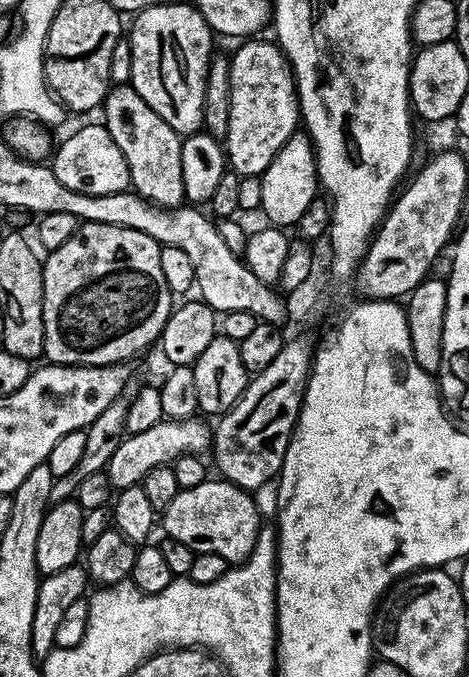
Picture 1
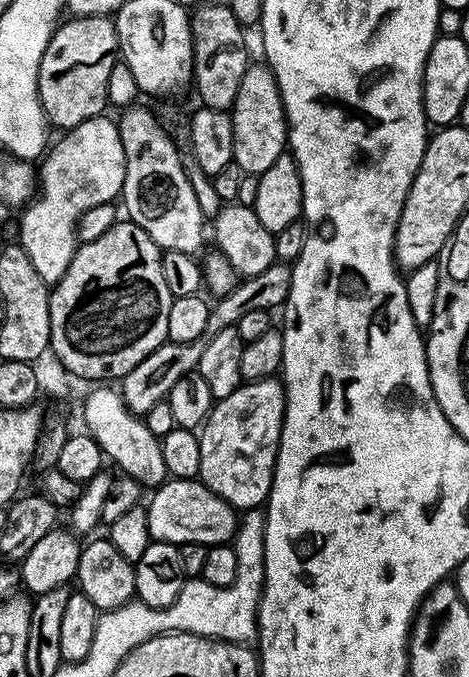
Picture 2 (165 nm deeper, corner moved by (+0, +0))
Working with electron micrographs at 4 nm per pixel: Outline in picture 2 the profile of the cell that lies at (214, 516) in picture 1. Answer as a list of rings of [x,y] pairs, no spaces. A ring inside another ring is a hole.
[[[199,479],[164,481],[151,493],[152,501],[146,504],[148,534],[161,544],[214,544],[229,543],[238,531],[238,516],[231,504],[212,493]]]

